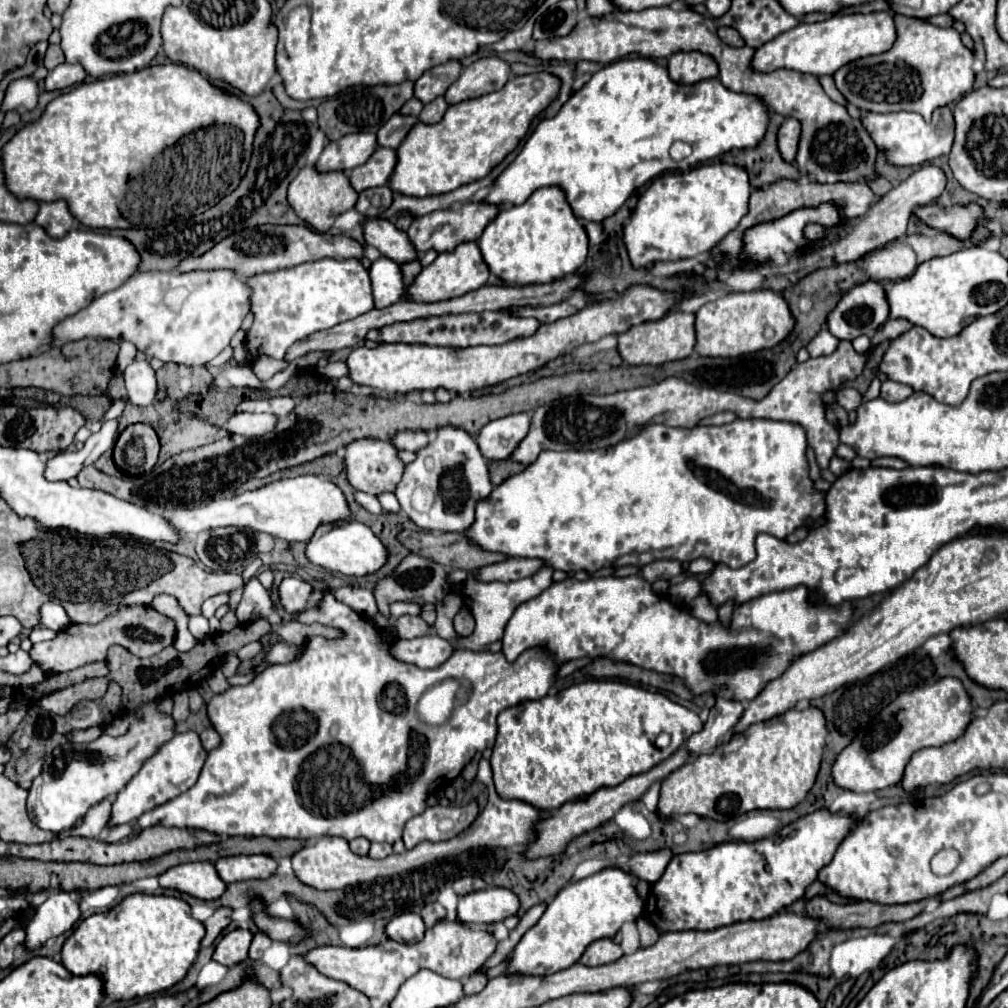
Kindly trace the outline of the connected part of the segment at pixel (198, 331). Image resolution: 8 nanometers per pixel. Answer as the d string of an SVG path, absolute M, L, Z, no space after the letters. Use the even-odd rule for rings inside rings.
M154 270L154 272L138 272L138 274L134 274L128 282L124 282L120 288L116 288L116 290L112 290L112 292L106 292L104 296L96 298L90 306L86 306L86 308L80 310L78 314L74 314L74 316L66 318L62 324L58 324L58 328L54 330L54 336L56 336L54 346L64 344L64 342L70 342L70 340L80 340L80 338L84 338L84 336L88 336L88 338L128 340L128 342L132 342L142 354L146 354L146 358L160 358L162 362L176 362L176 364L186 364L186 366L206 366L210 360L214 360L214 358L230 344L230 338L240 330L242 320L244 320L244 316L250 312L250 306L252 306L250 298L252 298L252 288L248 286L246 280L238 278L234 270L192 270L192 272L180 272L180 274L174 272L174 270L168 270L168 272L158 272L158 270Z

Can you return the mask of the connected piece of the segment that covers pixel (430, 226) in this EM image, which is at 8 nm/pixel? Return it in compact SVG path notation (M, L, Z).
M466 202L458 210L438 210L426 216L420 216L414 220L414 224L408 230L408 238L414 244L416 252L424 254L428 250L436 252L450 252L454 250L460 242L468 240L478 240L484 232L484 228L496 218L496 214L502 210L500 204L488 204L488 202Z

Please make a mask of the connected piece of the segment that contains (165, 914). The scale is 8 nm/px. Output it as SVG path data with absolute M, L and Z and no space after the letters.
M132 894L112 910L86 918L64 942L62 964L76 976L102 976L106 996L132 1000L178 984L194 964L204 932L204 924L192 918L184 900Z

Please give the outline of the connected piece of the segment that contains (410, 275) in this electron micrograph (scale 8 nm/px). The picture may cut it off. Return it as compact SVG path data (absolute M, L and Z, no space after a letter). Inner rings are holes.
M412 260L412 262L404 262L400 264L400 272L402 272L402 280L404 280L404 286L410 286L414 282L414 278L420 274L422 266L420 266L420 260Z

